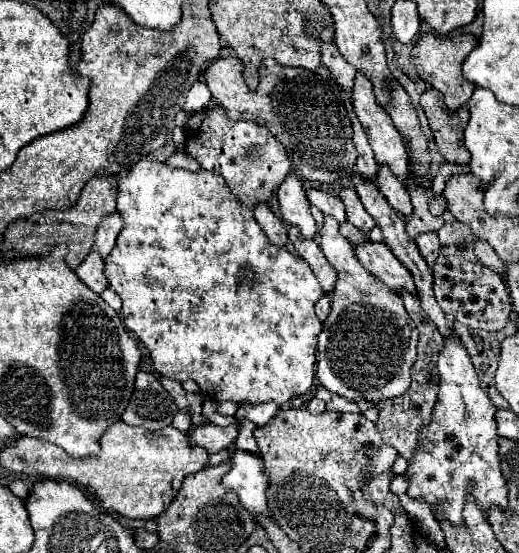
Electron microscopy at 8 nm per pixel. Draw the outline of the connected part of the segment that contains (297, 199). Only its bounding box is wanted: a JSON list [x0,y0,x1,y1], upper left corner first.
[277,172,315,238]

